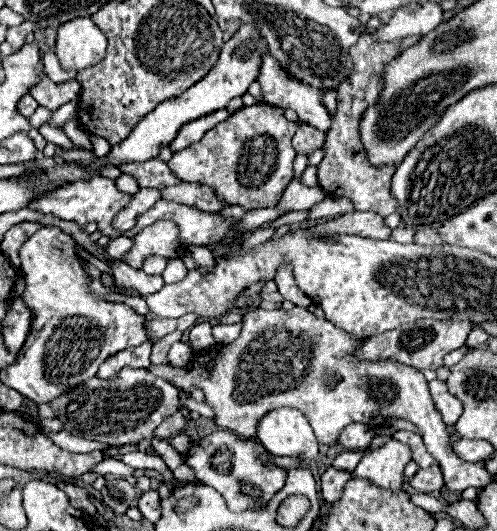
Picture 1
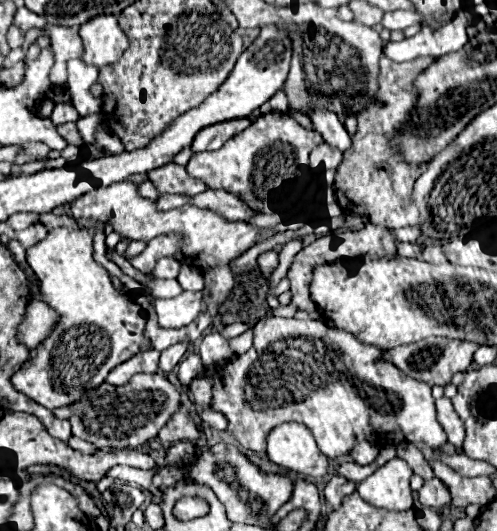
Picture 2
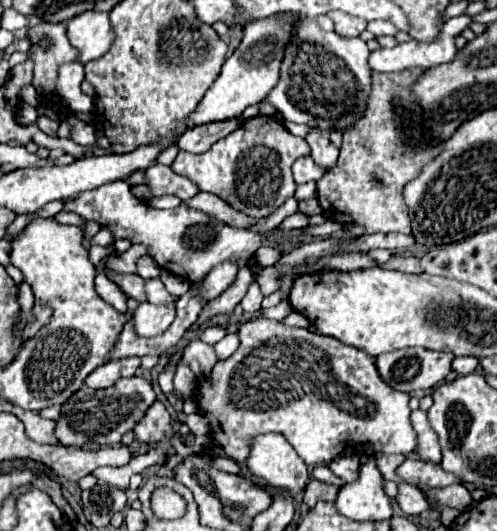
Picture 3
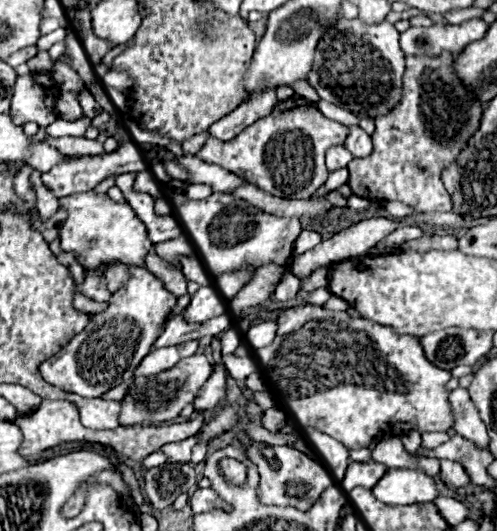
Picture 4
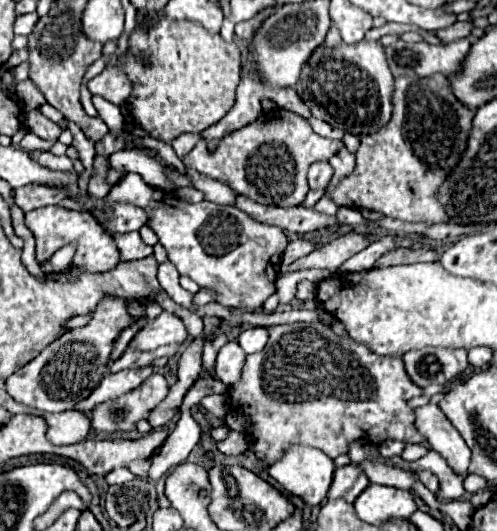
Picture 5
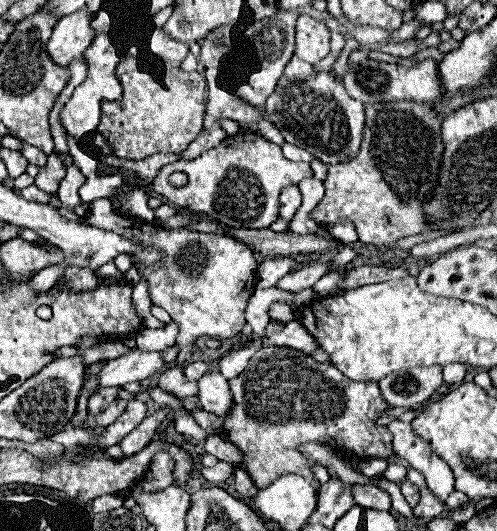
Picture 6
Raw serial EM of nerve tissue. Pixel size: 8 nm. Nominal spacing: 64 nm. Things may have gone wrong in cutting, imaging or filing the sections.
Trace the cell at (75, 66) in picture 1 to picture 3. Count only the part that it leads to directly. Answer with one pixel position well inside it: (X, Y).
(90, 32)

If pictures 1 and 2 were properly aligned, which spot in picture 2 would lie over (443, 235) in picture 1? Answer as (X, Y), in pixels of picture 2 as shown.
(456, 252)

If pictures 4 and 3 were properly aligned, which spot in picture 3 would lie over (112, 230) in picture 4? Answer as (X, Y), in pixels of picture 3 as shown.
(61, 247)

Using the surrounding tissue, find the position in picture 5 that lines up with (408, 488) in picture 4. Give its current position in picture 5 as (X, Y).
(387, 500)

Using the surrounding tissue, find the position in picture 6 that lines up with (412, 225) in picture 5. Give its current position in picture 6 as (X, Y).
(383, 243)

